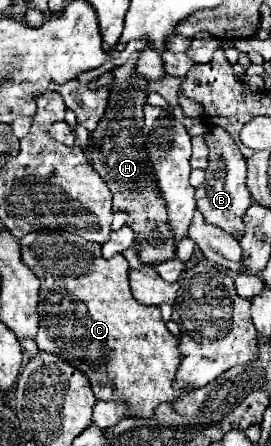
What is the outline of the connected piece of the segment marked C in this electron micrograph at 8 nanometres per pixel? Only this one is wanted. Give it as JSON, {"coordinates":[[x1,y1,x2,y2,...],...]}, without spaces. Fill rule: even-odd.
{"coordinates":[[60,229,32,231,20,239,20,247,22,261,40,279,40,331,34,339,40,351,60,355,70,365,76,365,76,369,90,379,90,387,100,401,128,401,130,417,152,417,160,403,172,403,184,397,184,393,172,387,174,375,182,361,178,339,164,325,158,307,142,305,132,297,128,285,128,263,124,255,104,259,100,253,100,243,86,241,76,233,66,233]]}

